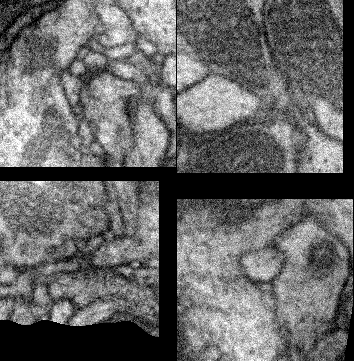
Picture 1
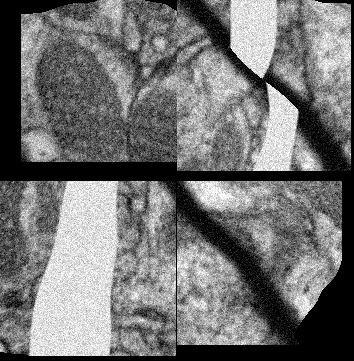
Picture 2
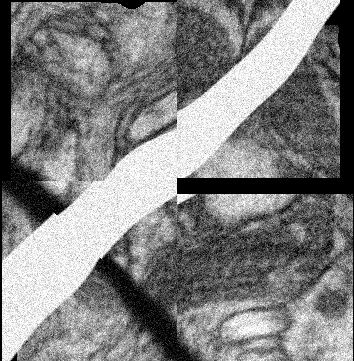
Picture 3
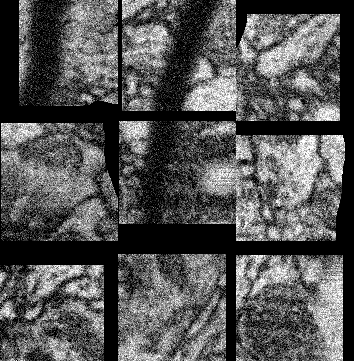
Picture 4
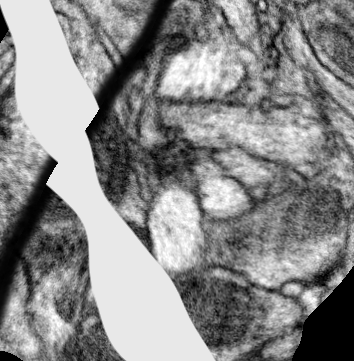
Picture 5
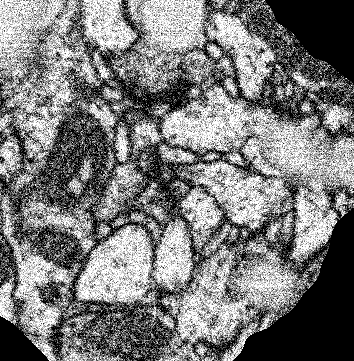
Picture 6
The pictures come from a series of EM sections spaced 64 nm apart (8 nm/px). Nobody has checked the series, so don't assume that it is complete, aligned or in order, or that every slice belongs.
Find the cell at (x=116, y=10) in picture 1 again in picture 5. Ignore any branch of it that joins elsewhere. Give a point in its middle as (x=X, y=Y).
(x=293, y=82)

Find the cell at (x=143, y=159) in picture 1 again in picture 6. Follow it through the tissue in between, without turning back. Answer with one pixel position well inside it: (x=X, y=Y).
(x=252, y=197)

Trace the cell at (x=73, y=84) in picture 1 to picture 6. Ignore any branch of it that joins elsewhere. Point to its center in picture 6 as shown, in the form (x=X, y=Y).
(x=222, y=66)

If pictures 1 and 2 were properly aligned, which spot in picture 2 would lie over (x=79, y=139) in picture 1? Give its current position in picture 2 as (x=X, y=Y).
(x=247, y=163)

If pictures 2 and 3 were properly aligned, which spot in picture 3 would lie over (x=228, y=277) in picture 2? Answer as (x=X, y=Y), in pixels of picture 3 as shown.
(x=212, y=321)

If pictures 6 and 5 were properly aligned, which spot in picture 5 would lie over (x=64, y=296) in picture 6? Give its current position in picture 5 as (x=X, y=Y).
(x=75, y=308)

